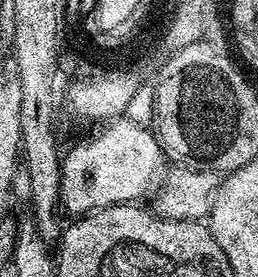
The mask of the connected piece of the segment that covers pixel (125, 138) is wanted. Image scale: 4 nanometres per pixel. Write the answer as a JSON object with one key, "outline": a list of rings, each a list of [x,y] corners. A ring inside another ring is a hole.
{"outline":[[[116,121],[113,122],[102,135],[98,136],[97,139],[92,140],[90,143],[86,143],[80,146],[68,159],[67,157],[63,160],[62,170],[60,172],[60,202],[63,210],[68,211],[72,214],[72,217],[83,217],[99,208],[112,207],[116,203],[132,203],[148,186],[152,183],[152,178],[156,175],[156,170],[159,169],[160,163],[162,164],[162,156],[160,154],[160,146],[156,144],[155,134],[147,127],[138,127],[136,124],[132,124],[127,121]]]}

